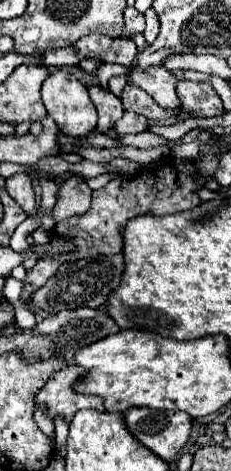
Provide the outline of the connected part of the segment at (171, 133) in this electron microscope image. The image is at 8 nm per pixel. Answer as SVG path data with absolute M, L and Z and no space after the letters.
M184 114L184 115L189 115L186 116L185 120L181 123L177 123L175 125L169 125L169 126L152 126L148 130L158 136L161 136L167 140L178 140L182 138L186 133L190 131L190 129L195 128L195 122L197 122L198 117L197 116L191 116L191 114Z

